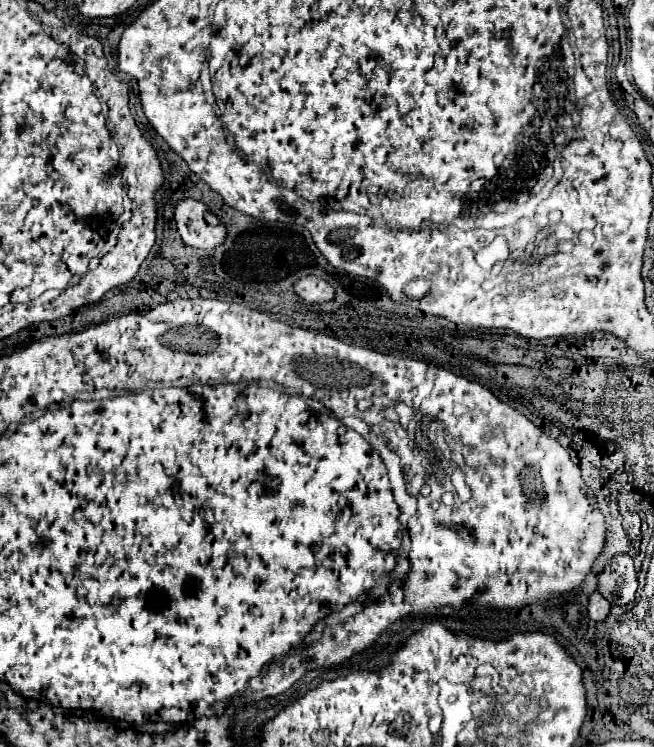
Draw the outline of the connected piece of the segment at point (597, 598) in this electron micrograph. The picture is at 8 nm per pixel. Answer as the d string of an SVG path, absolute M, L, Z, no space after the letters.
M594 592L590 596L590 602L588 602L588 616L594 620L594 622L604 622L606 616L610 612L610 604L604 600L604 596L600 596L598 592Z

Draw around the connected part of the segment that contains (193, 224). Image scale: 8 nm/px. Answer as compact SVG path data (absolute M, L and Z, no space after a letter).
M192 198L176 206L176 224L186 246L212 250L226 240L226 226L206 204Z

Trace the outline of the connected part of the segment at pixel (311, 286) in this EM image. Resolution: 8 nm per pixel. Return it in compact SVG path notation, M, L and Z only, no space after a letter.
M306 276L306 278L298 280L296 286L294 286L294 292L302 300L306 300L310 304L314 304L314 302L328 302L328 300L334 298L334 288L326 280L318 278L318 276Z

